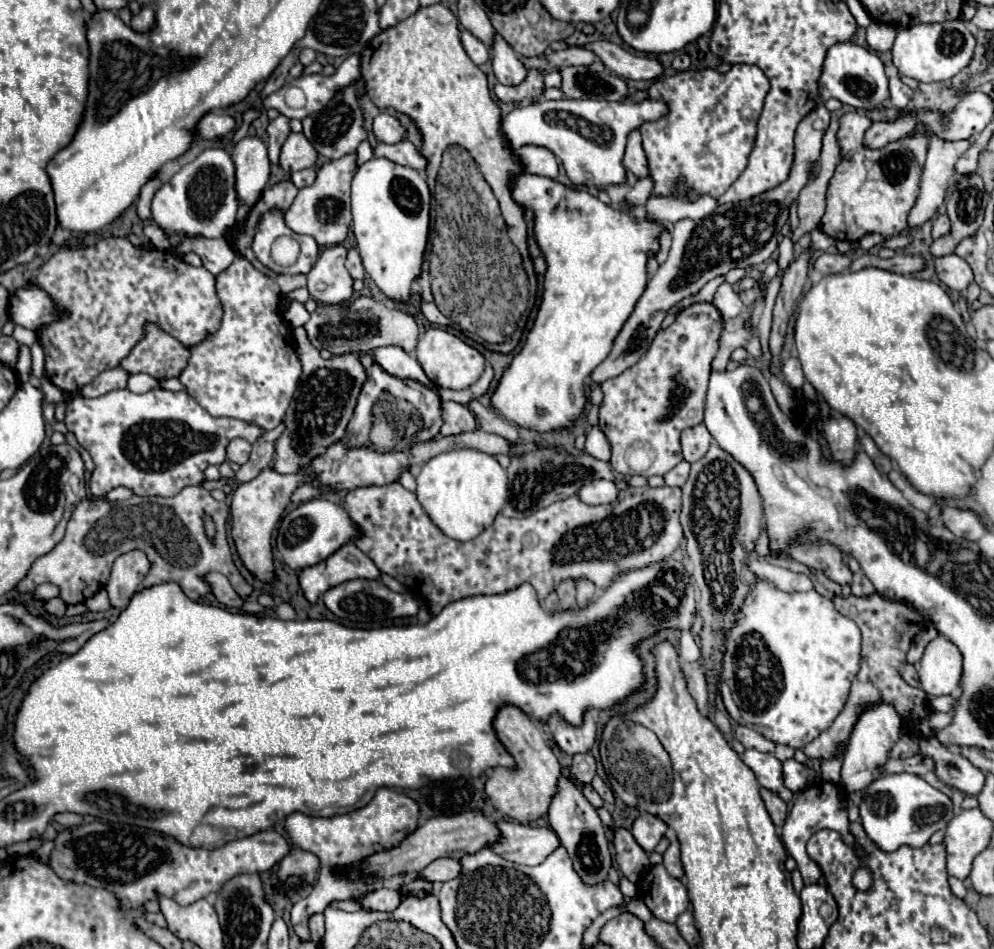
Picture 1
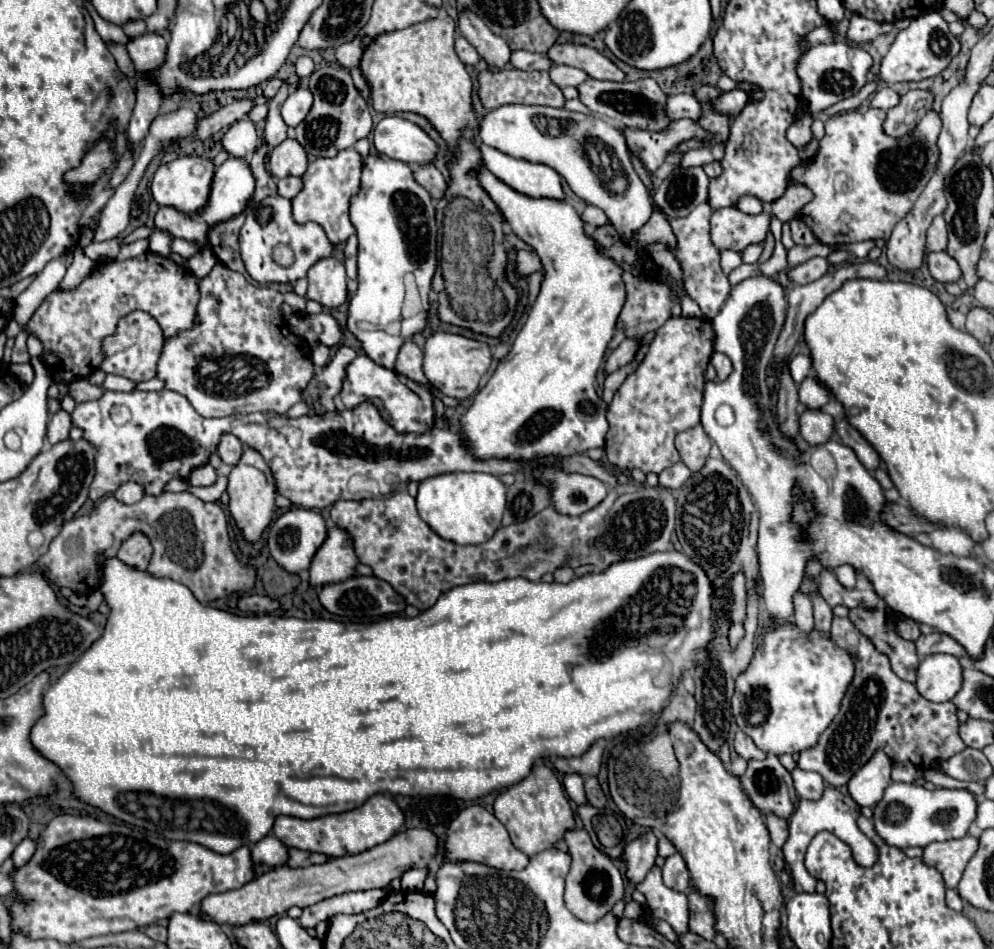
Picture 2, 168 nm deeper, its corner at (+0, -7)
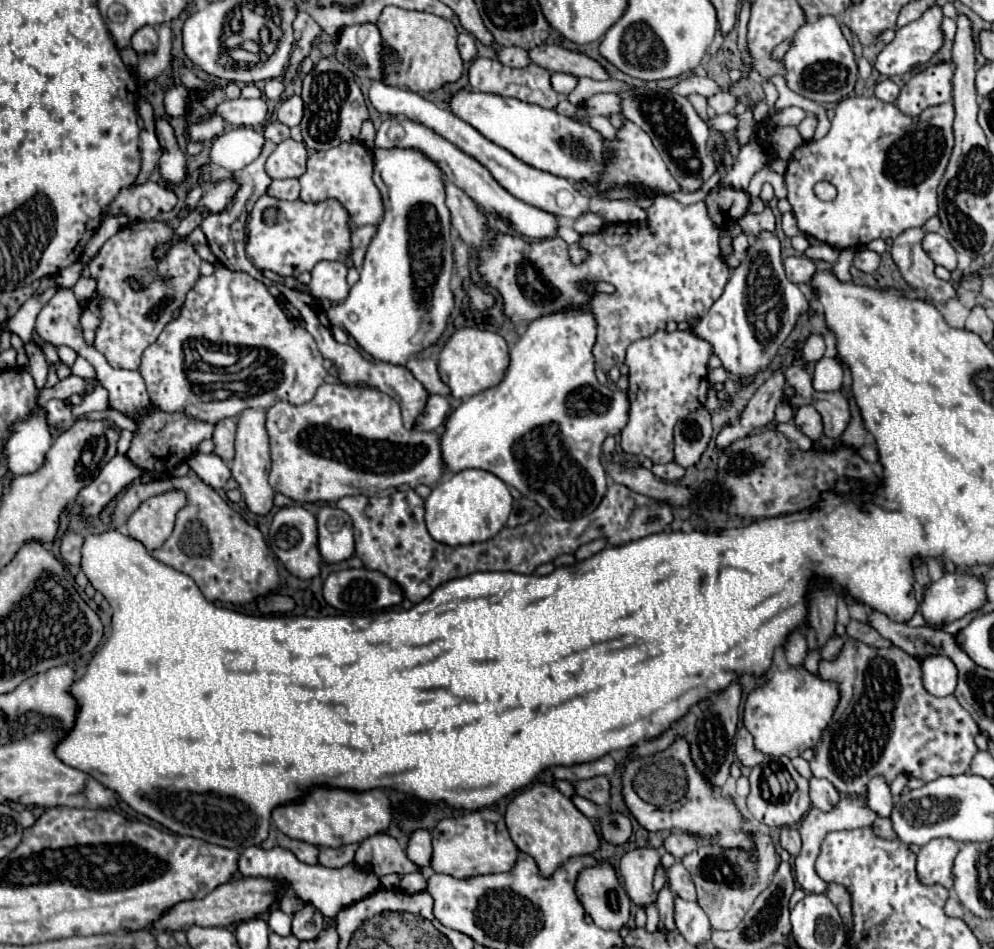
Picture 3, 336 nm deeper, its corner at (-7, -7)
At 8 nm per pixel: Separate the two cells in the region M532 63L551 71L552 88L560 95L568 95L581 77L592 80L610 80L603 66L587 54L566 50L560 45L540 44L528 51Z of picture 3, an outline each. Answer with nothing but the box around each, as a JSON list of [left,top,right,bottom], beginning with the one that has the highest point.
[[528,44,610,80],[551,72,579,95]]

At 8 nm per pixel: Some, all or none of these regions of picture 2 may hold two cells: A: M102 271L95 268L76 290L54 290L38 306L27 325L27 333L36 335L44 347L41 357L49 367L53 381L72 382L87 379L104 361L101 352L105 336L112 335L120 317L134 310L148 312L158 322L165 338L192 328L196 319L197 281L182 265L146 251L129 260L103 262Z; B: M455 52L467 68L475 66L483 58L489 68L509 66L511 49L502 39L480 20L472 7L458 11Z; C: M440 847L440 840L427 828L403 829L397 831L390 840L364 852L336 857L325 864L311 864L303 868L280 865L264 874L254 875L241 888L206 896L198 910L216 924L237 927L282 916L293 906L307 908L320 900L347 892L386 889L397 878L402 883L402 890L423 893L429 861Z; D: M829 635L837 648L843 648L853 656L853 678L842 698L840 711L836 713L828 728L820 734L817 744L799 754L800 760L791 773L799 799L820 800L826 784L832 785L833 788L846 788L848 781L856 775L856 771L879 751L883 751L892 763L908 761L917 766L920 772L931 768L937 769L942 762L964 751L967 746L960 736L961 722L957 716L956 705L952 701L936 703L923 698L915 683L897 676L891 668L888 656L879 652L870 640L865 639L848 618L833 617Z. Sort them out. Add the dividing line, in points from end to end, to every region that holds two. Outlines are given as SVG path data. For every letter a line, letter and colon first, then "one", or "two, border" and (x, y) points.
A: one
B: two, border (457, 34), (460, 34), (481, 57)
C: two, border (426, 869), (424, 867), (410, 867), (399, 879)
D: two, border (797, 767), (815, 771), (826, 783)

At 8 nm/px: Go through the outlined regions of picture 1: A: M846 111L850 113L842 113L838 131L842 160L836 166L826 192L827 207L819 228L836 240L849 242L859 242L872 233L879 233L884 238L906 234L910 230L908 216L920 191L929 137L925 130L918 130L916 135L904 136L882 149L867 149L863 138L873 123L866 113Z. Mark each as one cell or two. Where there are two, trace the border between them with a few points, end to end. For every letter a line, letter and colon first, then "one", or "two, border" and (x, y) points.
A: one

